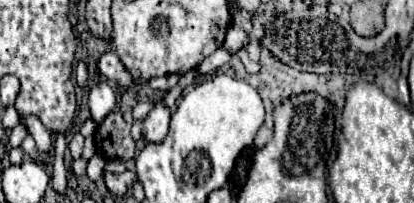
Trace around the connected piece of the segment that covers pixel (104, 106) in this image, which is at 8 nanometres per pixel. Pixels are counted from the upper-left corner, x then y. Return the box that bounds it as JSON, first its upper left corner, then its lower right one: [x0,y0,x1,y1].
[89,83,117,123]

